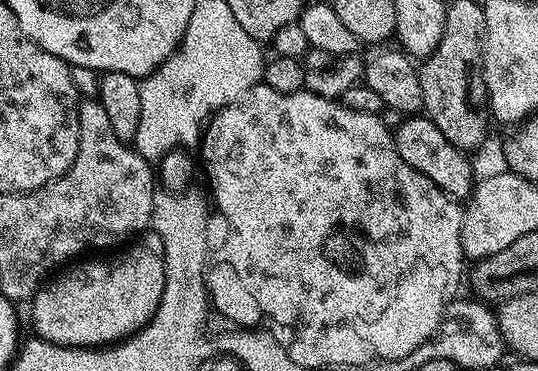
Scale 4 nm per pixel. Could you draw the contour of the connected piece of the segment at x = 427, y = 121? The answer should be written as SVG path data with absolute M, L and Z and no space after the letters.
M405 116L400 119L397 130L392 131L393 151L398 154L415 172L427 176L427 180L434 182L440 190L448 194L454 200L468 199L473 192L475 177L473 178L473 166L468 162L466 155L457 150L443 132L428 116Z

